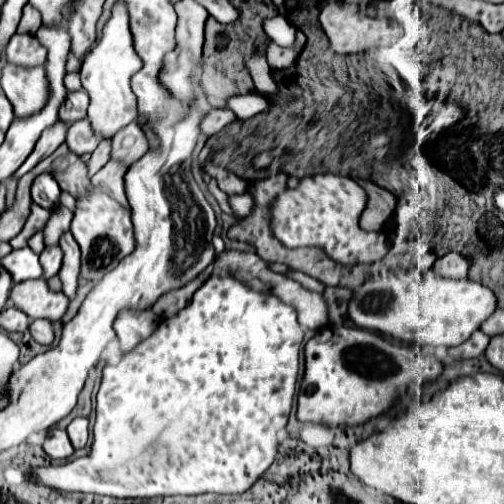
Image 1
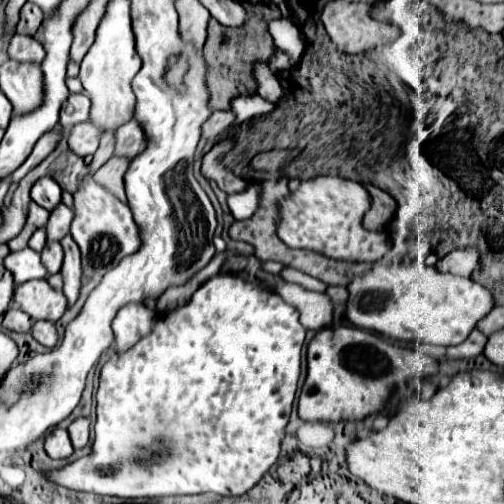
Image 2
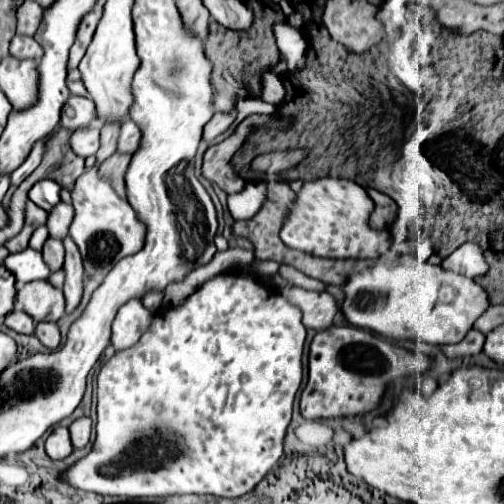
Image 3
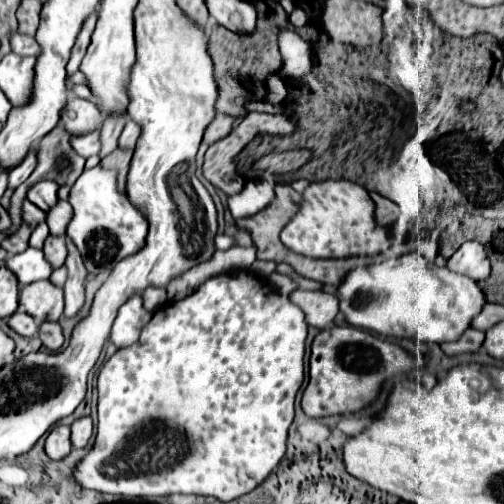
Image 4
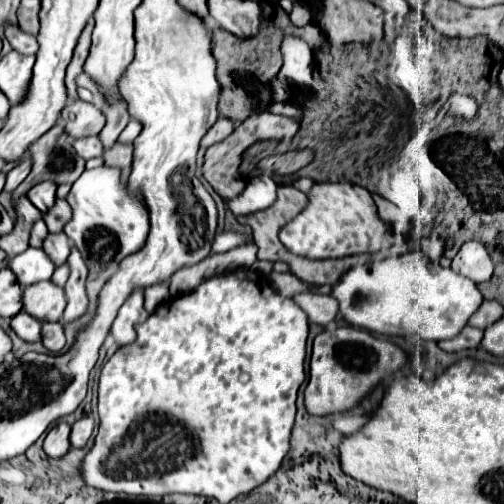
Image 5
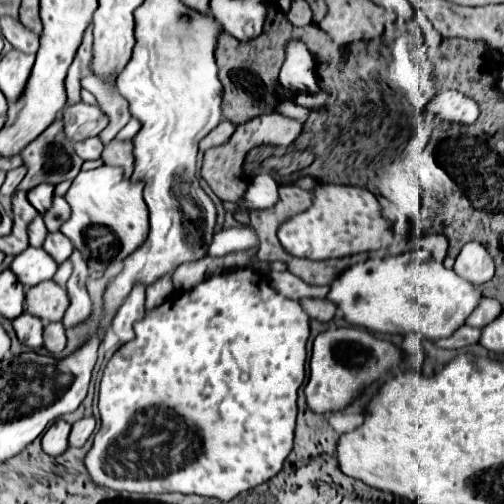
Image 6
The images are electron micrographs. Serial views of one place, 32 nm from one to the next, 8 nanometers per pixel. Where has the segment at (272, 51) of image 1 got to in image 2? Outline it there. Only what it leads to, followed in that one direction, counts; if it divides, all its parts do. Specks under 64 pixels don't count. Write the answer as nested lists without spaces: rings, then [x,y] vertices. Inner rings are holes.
[[[276,50],[274,60],[270,62],[270,68],[272,68],[272,72],[282,72],[282,70],[288,70],[288,68],[290,68],[290,64],[288,64],[288,56],[286,56],[284,52]]]

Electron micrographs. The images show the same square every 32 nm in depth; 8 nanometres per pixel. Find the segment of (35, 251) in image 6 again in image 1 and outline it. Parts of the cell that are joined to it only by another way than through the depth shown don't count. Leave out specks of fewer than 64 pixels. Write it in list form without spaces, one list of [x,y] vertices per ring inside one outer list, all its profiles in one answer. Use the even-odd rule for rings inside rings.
[[[20,248],[20,250],[12,250],[8,256],[2,258],[2,266],[10,272],[12,280],[24,282],[24,280],[32,280],[32,278],[40,278],[44,268],[40,266],[38,254],[30,248]]]

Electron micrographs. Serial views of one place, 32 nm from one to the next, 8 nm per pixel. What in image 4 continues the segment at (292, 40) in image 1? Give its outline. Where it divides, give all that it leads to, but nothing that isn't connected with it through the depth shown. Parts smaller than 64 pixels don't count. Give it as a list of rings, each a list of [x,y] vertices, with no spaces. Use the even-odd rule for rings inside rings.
[[[280,30],[280,54],[284,64],[278,76],[282,80],[286,78],[302,80],[304,76],[308,76],[312,60],[310,60],[310,44],[306,40],[302,40],[298,34],[290,30]]]

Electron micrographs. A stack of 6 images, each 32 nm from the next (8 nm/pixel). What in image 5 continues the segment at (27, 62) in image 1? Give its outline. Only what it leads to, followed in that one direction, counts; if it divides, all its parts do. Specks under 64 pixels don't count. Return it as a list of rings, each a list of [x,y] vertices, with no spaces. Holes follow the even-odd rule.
[[[4,24],[4,34],[6,40],[12,44],[12,48],[20,54],[36,54],[38,52],[38,40],[34,34],[24,32],[22,28],[18,28],[18,24]]]

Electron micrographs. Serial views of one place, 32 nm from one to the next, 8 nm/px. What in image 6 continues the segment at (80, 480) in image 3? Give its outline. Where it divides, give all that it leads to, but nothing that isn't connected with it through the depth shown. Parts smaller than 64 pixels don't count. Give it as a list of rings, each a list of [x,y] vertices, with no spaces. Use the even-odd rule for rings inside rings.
[[[238,268],[228,270],[218,276],[210,276],[192,290],[184,294],[170,296],[164,304],[146,310],[146,316],[134,324],[134,340],[124,344],[116,350],[110,360],[110,366],[104,368],[104,376],[100,382],[100,432],[94,438],[90,452],[84,458],[86,470],[92,480],[100,486],[114,488],[114,490],[128,490],[128,492],[180,492],[180,494],[198,494],[198,496],[214,496],[220,500],[232,500],[236,494],[246,492],[258,484],[268,482],[274,478],[288,454],[294,448],[294,428],[296,428],[296,400],[298,388],[304,382],[304,362],[306,362],[306,340],[310,334],[310,316],[304,308],[290,300],[276,290],[272,290],[268,278],[254,270],[254,268]]]

